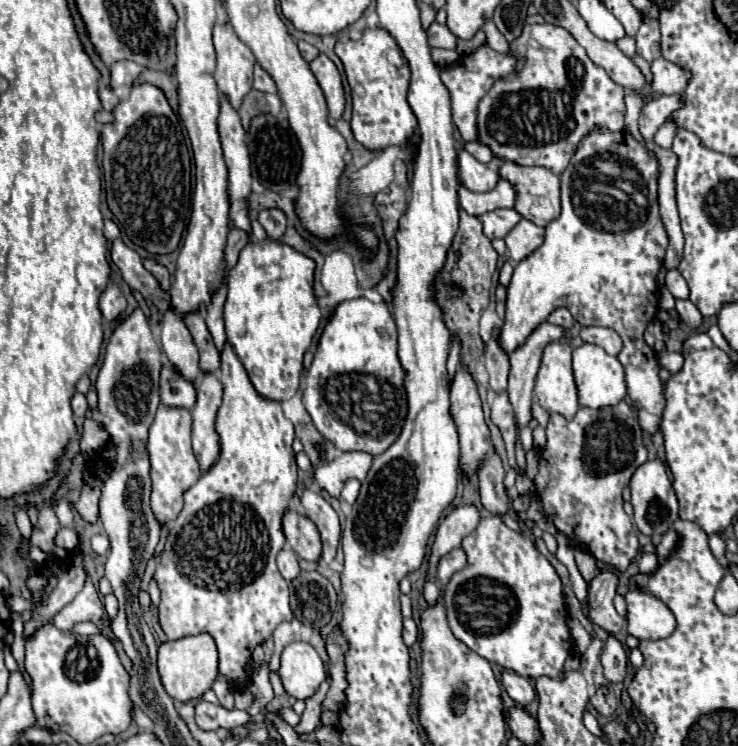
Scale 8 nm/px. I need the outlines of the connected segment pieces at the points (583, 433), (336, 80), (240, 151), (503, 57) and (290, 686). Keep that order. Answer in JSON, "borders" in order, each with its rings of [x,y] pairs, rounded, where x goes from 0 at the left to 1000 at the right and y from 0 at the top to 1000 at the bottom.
{"borders":[[[[840,539],[827,547],[816,547],[813,560],[802,560],[799,547],[786,547],[775,563],[748,555],[740,571],[740,601],[732,611],[732,633],[724,643],[726,660],[737,676],[740,692],[753,702],[756,713],[770,718],[778,729],[794,732],[813,753],[827,761],[848,764],[854,751],[864,740],[864,721],[862,713],[843,684],[843,654],[854,646],[859,630],[875,619],[878,606],[870,592],[870,574],[864,568],[862,552],[854,542]]],[[[431,72],[431,78],[420,83],[420,94],[428,102],[428,107],[439,123],[447,155],[453,161],[461,161],[469,134],[466,134],[466,118],[463,118],[463,105],[461,105],[458,91],[442,72]]],[[[301,131],[298,134],[298,155],[295,155],[295,177],[301,188],[301,201],[304,201],[304,214],[309,223],[309,263],[312,263],[312,303],[317,306],[331,306],[336,316],[341,316],[341,303],[339,303],[339,273],[336,263],[341,260],[341,228],[339,228],[339,212],[336,212],[336,198],[331,193],[331,172],[325,166],[322,150]]],[[[650,62],[645,70],[626,75],[618,86],[612,86],[612,91],[599,94],[596,105],[612,131],[612,161],[621,169],[629,188],[645,188],[645,139],[648,134],[664,121],[672,105],[680,105],[696,97],[696,88],[699,88],[699,80],[691,72],[678,72],[678,70],[664,67],[661,62]]],[[[396,861],[382,874],[379,909],[393,933],[415,938],[439,914],[442,898],[417,861]]]]}

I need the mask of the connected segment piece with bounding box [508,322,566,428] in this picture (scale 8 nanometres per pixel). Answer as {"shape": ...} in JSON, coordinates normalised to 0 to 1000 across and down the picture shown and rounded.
{"shape":[[[734,432],[715,456],[691,475],[691,507],[688,507],[688,534],[696,547],[696,563],[702,574],[713,574],[721,563],[721,523],[726,501],[732,493],[732,480],[737,464],[759,456],[767,448],[764,440]]]}

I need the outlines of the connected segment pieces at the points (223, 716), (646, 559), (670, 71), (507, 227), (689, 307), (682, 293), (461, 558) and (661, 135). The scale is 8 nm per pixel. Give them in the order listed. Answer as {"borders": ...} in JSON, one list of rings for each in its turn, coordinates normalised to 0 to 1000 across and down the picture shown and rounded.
{"borders":[[[[282,941],[266,944],[266,971],[276,979],[295,979],[295,976],[314,979],[320,973],[341,968],[344,962],[336,957],[336,952],[306,952],[295,944],[282,944]]],[[[870,741],[864,752],[866,767],[886,767],[892,760],[889,741]]],[[[892,78],[881,86],[883,91],[883,110],[878,113],[878,129],[881,131],[894,131],[894,129],[911,129],[911,126],[921,126],[935,105],[935,99],[924,91],[919,91],[916,86]]],[[[669,282],[661,284],[656,290],[650,290],[650,298],[656,300],[656,314],[669,322],[669,319],[683,319],[702,298],[705,298],[705,287],[699,282]]],[[[916,402],[916,416],[919,416],[921,429],[927,429],[932,437],[938,437],[938,440],[949,437],[951,424],[949,424],[946,413],[935,402]]],[[[905,362],[902,365],[902,386],[911,391],[913,399],[932,399],[935,389],[930,383],[930,375],[919,362]]],[[[618,735],[610,743],[604,743],[593,756],[593,777],[596,777],[596,783],[604,783],[612,775],[615,767],[629,761],[629,756],[631,756],[631,740],[626,735]]],[[[905,164],[902,169],[897,169],[892,177],[889,177],[889,182],[886,182],[886,190],[892,193],[892,196],[897,196],[897,198],[908,198],[911,196],[911,188],[913,188],[913,177],[916,174],[916,166],[913,164]]]]}

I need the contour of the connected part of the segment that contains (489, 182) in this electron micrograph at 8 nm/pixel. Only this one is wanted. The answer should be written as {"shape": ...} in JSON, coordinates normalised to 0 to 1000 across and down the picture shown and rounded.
{"shape":[[[623,201],[618,220],[623,231],[623,244],[631,252],[642,257],[661,257],[675,244],[675,225],[680,214],[669,212],[664,220],[653,220],[642,209],[637,209],[631,201]]]}

